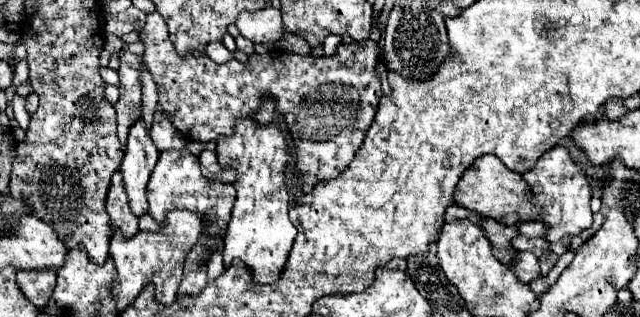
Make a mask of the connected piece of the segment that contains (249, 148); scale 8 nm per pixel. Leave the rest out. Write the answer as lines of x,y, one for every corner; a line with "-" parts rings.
240,117
232,135
218,137
216,153
222,165
230,165
238,173
234,183
236,203
224,239
224,265
242,259
254,271
256,283
274,283
296,237
296,227
288,219
286,169
292,161
288,139
276,121
260,125
254,117

